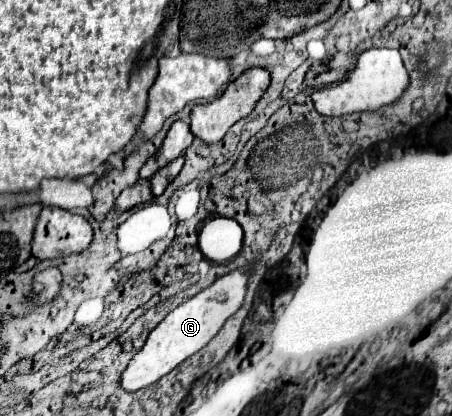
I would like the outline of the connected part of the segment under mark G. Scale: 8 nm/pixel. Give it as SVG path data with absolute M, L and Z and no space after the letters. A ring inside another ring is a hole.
M244 265L240 269L234 269L220 279L216 279L210 287L202 289L198 295L186 299L182 305L178 305L174 311L170 311L164 321L156 325L156 329L150 331L144 347L132 357L128 367L124 369L120 377L120 387L124 391L140 391L156 381L160 381L164 375L168 375L172 369L176 369L182 361L192 357L196 351L200 351L204 345L210 343L210 339L224 327L228 317L240 309L246 297L248 277L250 277L250 265Z

